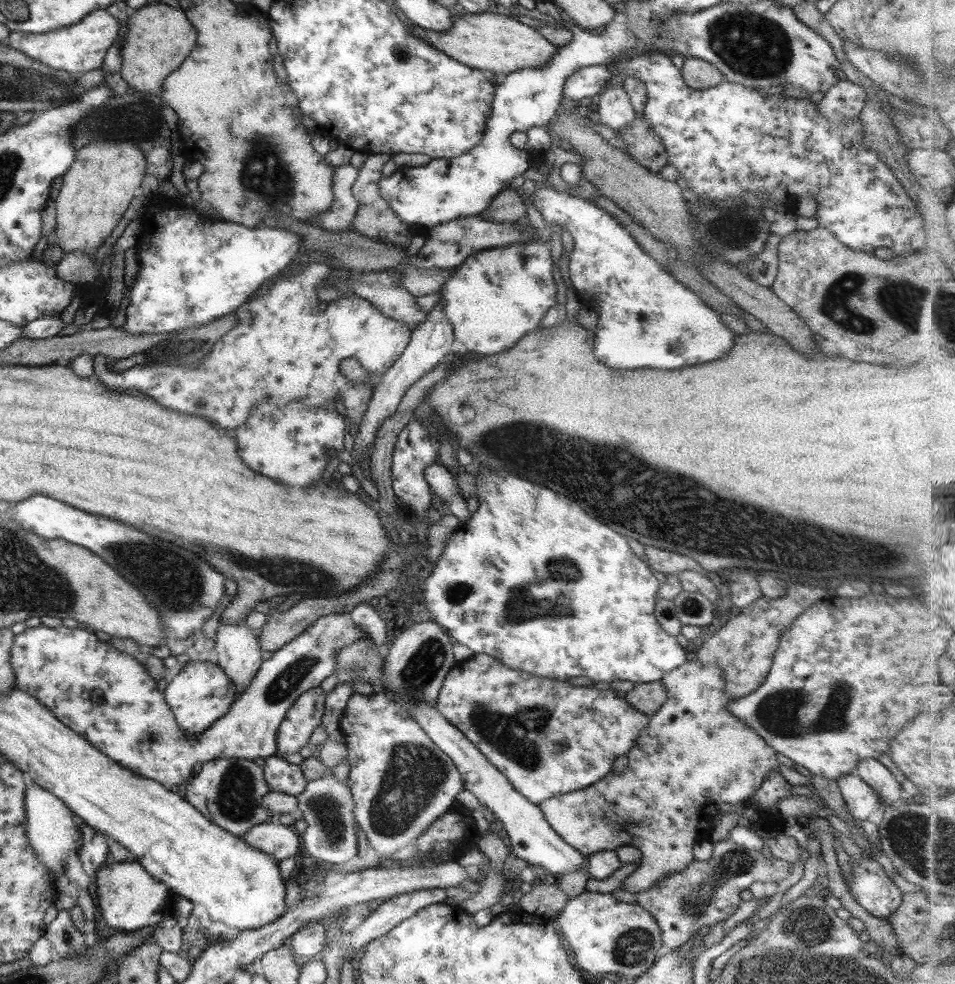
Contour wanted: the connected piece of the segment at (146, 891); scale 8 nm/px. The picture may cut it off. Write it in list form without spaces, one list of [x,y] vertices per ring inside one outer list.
[[[135,860],[104,864],[96,872],[95,879],[97,916],[104,931],[134,931],[157,924],[167,915],[172,893],[157,879],[154,879]]]

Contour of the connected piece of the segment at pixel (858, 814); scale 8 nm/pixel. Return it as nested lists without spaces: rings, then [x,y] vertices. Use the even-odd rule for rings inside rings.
[[[855,773],[842,774],[837,777],[836,785],[843,797],[848,813],[857,822],[867,819],[869,814],[873,814],[881,806],[877,792]]]

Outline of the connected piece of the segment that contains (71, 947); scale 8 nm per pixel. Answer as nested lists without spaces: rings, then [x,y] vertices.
[[[58,910],[55,918],[44,925],[43,936],[50,942],[54,958],[67,958],[81,954],[87,945],[69,917],[68,910]]]

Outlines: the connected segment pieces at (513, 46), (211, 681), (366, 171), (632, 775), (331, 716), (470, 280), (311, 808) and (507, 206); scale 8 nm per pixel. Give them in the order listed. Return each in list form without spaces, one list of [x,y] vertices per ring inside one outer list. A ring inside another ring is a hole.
[[[466,13],[461,17],[453,17],[449,31],[441,34],[418,26],[413,27],[413,30],[407,27],[407,32],[469,69],[499,78],[517,70],[541,69],[557,51],[557,47],[546,42],[532,27],[499,13]]]
[[[208,661],[183,664],[177,675],[166,684],[162,693],[168,709],[176,720],[176,725],[181,727],[188,737],[193,733],[203,732],[211,726],[229,710],[233,701],[238,698],[236,688],[226,674],[219,666]]]
[[[389,153],[369,155],[363,161],[361,168],[359,168],[356,180],[351,185],[351,194],[358,202],[351,228],[363,236],[372,238],[378,243],[383,243],[387,246],[406,247],[414,237],[416,227],[403,222],[401,218],[390,209],[387,201],[380,195],[377,184],[382,178],[381,169],[385,162],[390,159],[390,155]]]
[[[697,660],[687,661],[663,674],[659,681],[666,688],[665,702],[656,714],[648,717],[642,732],[637,735],[626,754],[628,763],[623,771],[616,775],[610,771],[585,788],[547,798],[537,804],[557,836],[579,854],[586,856],[600,850],[613,851],[625,845],[639,850],[638,867],[622,882],[624,892],[641,892],[668,874],[684,869],[693,859],[693,844],[708,840],[711,821],[719,811],[738,802],[745,804],[761,786],[765,775],[769,771],[777,771],[779,765],[775,759],[776,752],[726,709],[733,698],[724,693],[719,667],[701,664]]]
[[[336,683],[330,692],[327,692],[324,698],[324,709],[320,725],[325,729],[328,740],[343,743],[343,737],[340,733],[340,726],[338,721],[342,715],[342,710],[345,708],[349,697],[355,690],[355,686],[361,684],[351,683]]]
[[[541,240],[493,247],[466,256],[441,285],[437,302],[442,307],[443,315],[451,323],[454,339],[461,342],[467,352],[477,352],[485,356],[513,348],[521,336],[537,328],[547,310],[556,304],[557,290],[551,274],[553,265],[549,247]]]
[[[327,768],[322,777],[306,781],[303,792],[296,795],[295,801],[301,819],[306,824],[305,830],[300,833],[301,844],[310,858],[316,863],[337,867],[357,855],[354,803],[348,785],[338,781],[331,768]]]
[[[507,188],[496,194],[489,206],[477,216],[494,223],[514,224],[526,214],[525,208],[520,192],[514,188]]]

